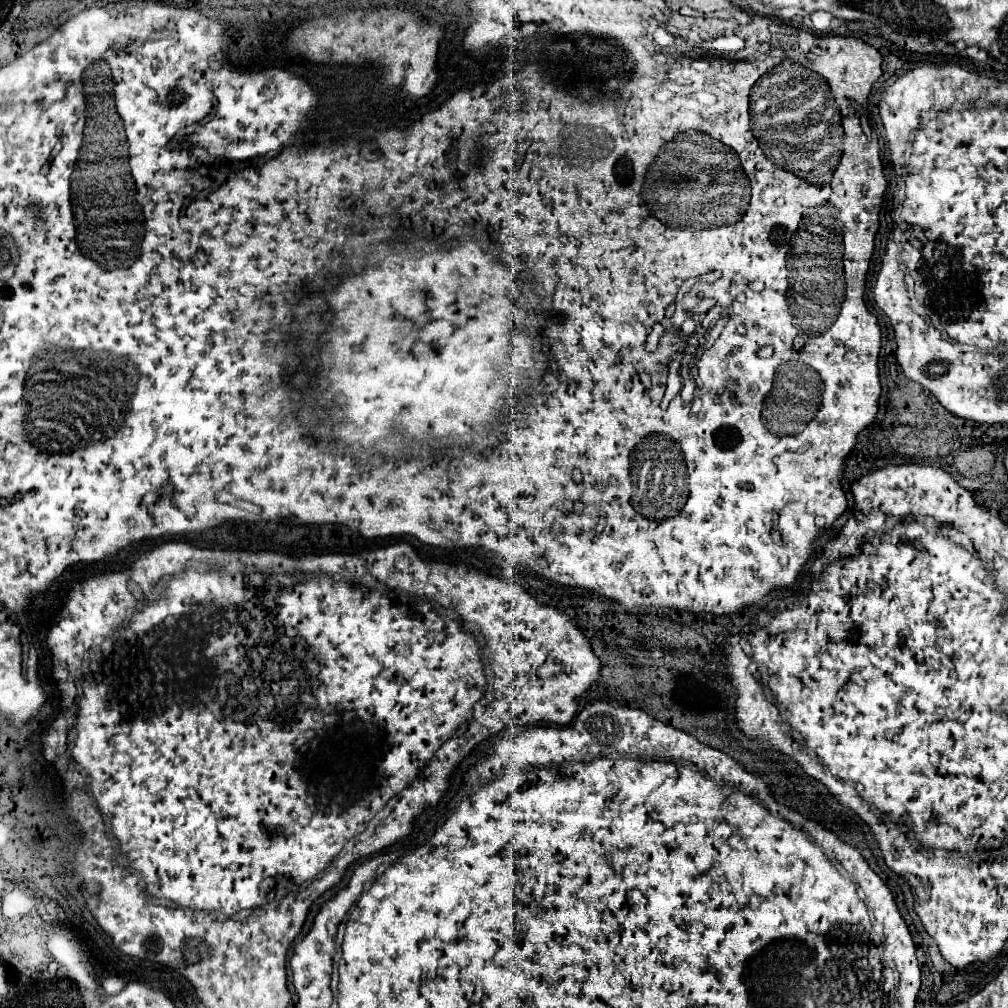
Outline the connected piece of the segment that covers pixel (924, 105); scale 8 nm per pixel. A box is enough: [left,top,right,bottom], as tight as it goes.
[879,65,997,172]

